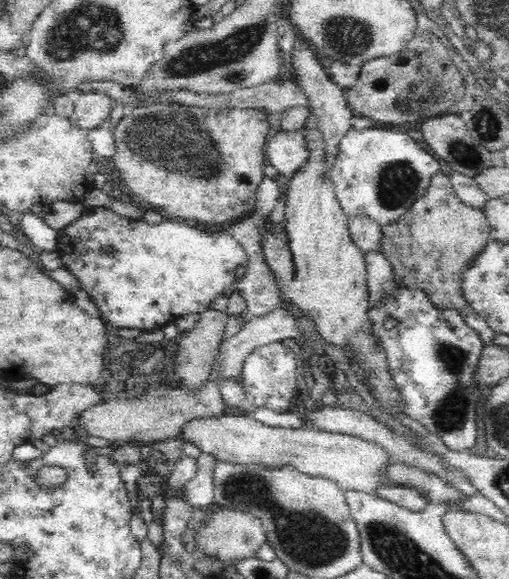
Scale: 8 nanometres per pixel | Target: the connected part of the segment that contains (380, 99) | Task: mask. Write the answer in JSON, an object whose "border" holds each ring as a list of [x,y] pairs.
{"border":[[[416,31],[413,38],[397,54],[387,55],[365,61],[360,70],[359,78],[353,86],[344,90],[347,106],[353,114],[365,116],[375,122],[413,122],[413,120],[425,120],[433,116],[439,116],[439,112],[447,110],[449,106],[461,100],[463,96],[463,77],[461,71],[455,66],[450,57],[449,50],[433,34],[425,34]]]}

